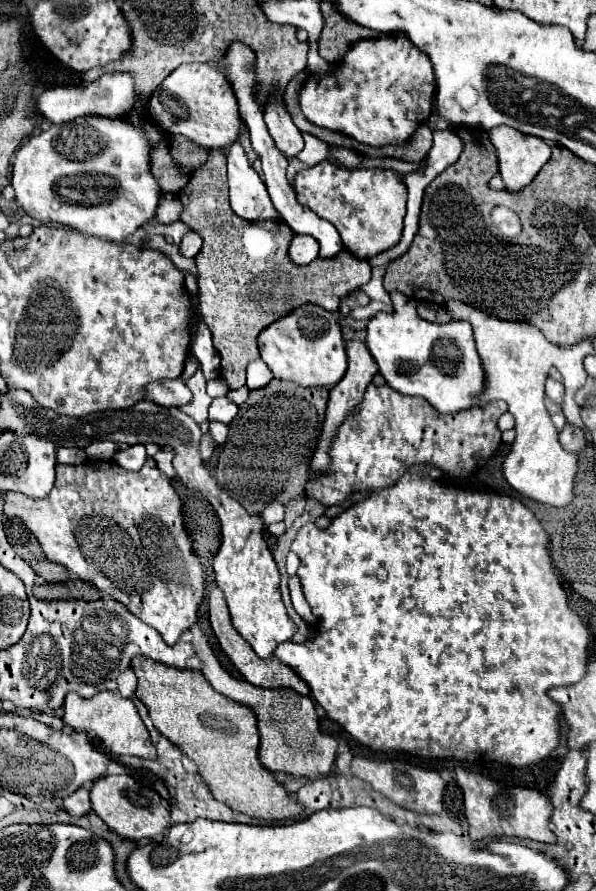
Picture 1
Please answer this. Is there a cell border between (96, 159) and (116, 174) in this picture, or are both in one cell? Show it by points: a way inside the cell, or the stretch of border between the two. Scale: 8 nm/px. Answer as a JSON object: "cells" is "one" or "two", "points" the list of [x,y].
{"cells":"one","points":[[106,167]]}

